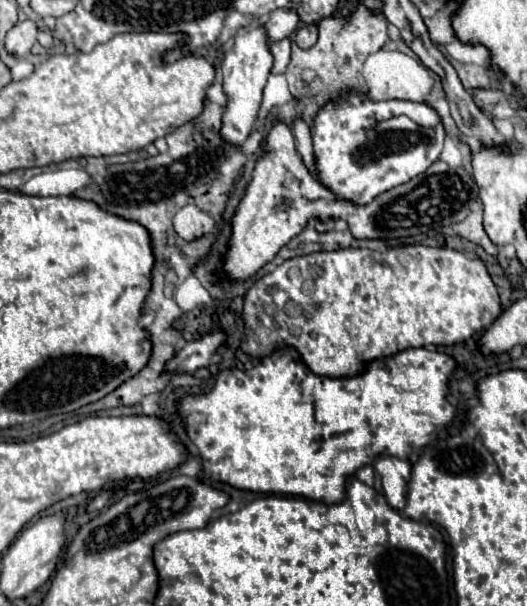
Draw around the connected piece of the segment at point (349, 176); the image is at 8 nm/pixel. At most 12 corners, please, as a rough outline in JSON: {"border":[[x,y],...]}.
{"border":[[344,92],[310,124],[316,180],[368,204],[424,174],[428,104]]}

